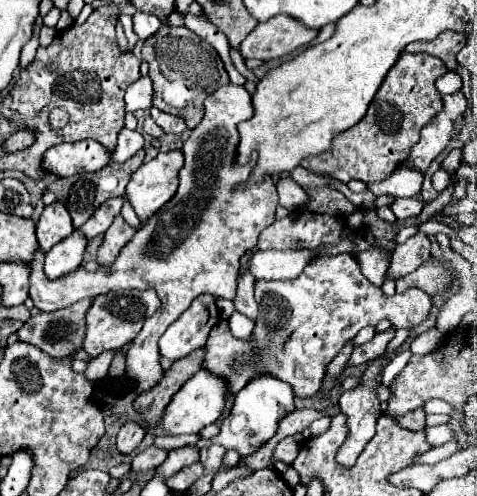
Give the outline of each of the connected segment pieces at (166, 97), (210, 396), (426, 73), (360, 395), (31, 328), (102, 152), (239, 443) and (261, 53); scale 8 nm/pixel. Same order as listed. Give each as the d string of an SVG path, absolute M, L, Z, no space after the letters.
M164 23L154 37L144 41L142 59L150 65L150 79L154 85L154 107L164 113L178 115L194 129L204 115L204 99L214 93L214 87L228 83L228 73L214 47L202 47L204 41L184 26L174 27Z
M200 369L172 397L172 401L170 401L170 405L166 407L166 413L164 413L164 429L170 435L200 433L206 425L216 423L224 415L228 395L230 395L230 387L228 387L226 379L220 379L216 373L208 373L208 369Z
M402 53L396 65L388 71L382 87L378 89L366 117L346 133L336 135L332 149L308 157L302 167L314 173L330 173L342 183L360 179L364 183L380 183L396 171L406 159L410 149L418 143L422 127L442 109L442 97L436 93L434 81L446 73L446 65L428 53Z
M400 329L400 331L396 331L394 333L394 339L388 343L388 349L386 349L386 353L382 355L382 357L378 357L378 359L374 359L368 367L366 367L366 371L364 371L364 375L360 377L360 383L358 383L358 387L356 389L350 389L350 391L344 391L342 393L342 397L340 397L340 407L342 407L342 413L348 417L348 427L350 427L350 437L348 437L348 441L340 447L340 451L338 451L338 455L336 455L336 461L340 463L340 465L344 465L344 467L352 467L354 463L356 463L356 459L358 459L358 455L362 453L362 449L364 449L364 445L374 437L374 433L376 433L376 429L374 429L374 425L376 425L376 421L378 421L378 417L380 417L380 401L378 401L378 393L376 393L376 387L380 385L378 383L378 377L380 377L380 373L382 373L382 367L384 367L384 363L386 363L386 359L388 357L392 357L394 353L396 353L396 349L410 337L410 329Z
M84 299L60 311L32 315L18 331L18 339L44 349L52 357L72 355L82 347L84 313L90 303L92 299Z
M84 139L76 143L60 143L44 153L44 167L60 177L76 173L92 173L110 163L110 151L98 141Z
M262 373L260 377L254 377L240 393L236 393L234 407L230 415L222 421L220 433L210 440L199 438L195 446L200 450L207 445L218 444L226 449L236 449L240 457L246 457L276 433L278 421L290 411L294 411L292 385L288 385L286 381L280 381L278 377L272 377L270 373Z
M276 15L266 23L256 25L256 29L240 43L240 55L244 59L260 61L278 59L314 41L316 35L318 31L300 25L300 21L288 15Z

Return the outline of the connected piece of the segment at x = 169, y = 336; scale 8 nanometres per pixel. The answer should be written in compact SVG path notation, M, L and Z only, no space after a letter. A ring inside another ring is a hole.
M200 295L160 337L160 355L176 361L206 345L208 333L220 321L220 311L212 295Z

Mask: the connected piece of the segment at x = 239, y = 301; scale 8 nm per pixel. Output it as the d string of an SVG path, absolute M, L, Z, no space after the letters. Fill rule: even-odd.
M246 271L246 275L238 277L238 293L234 297L236 311L250 317L252 321L256 319L256 313L258 313L258 307L254 301L254 283L256 283L256 279Z

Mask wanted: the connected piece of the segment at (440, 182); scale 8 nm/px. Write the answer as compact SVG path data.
M438 169L434 175L432 175L432 185L436 191L444 191L448 185L450 185L450 177L444 169Z

